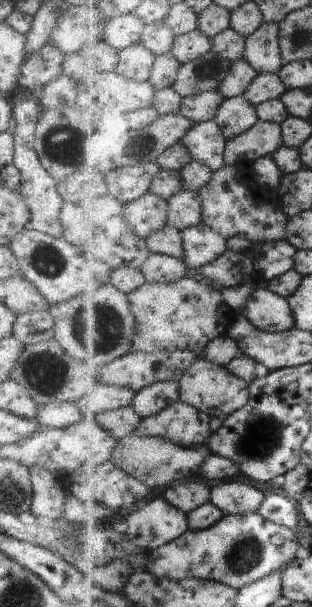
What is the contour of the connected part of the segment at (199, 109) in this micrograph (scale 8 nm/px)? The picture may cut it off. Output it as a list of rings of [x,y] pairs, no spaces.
[[[219,89],[197,96],[186,96],[183,98],[180,113],[196,124],[214,120],[224,100]]]

